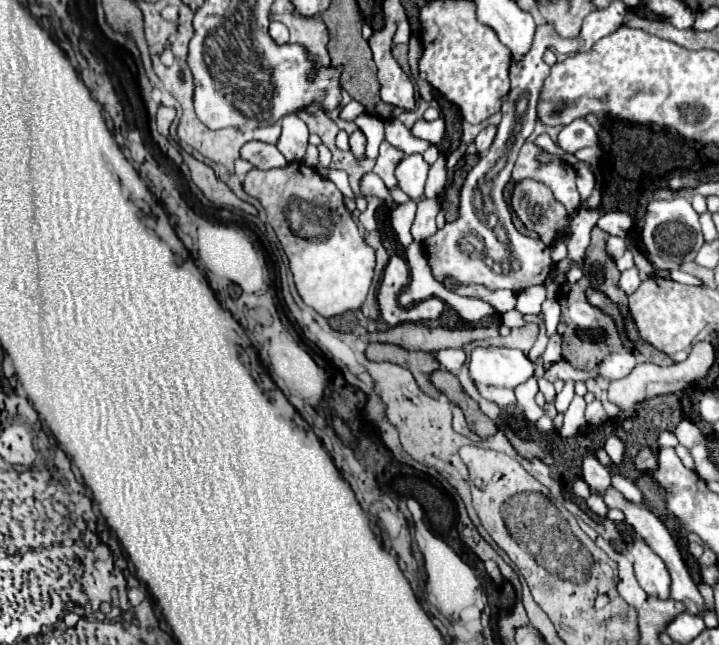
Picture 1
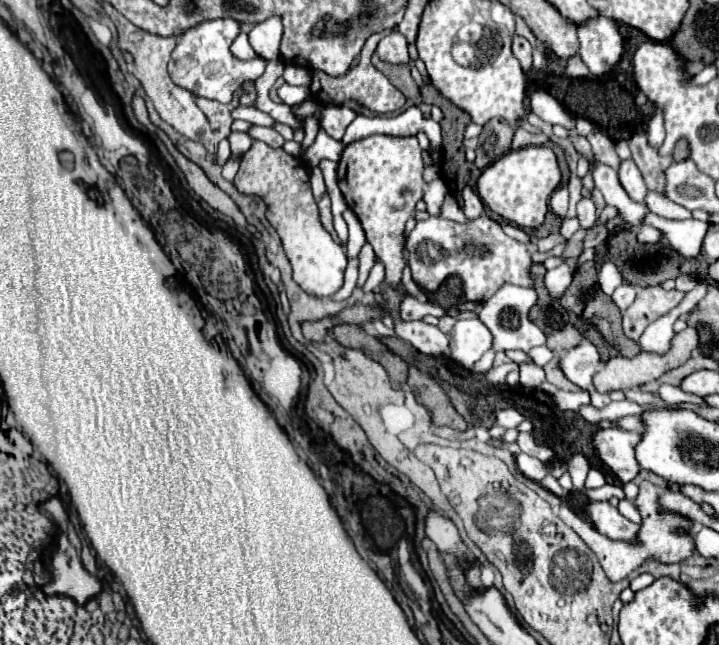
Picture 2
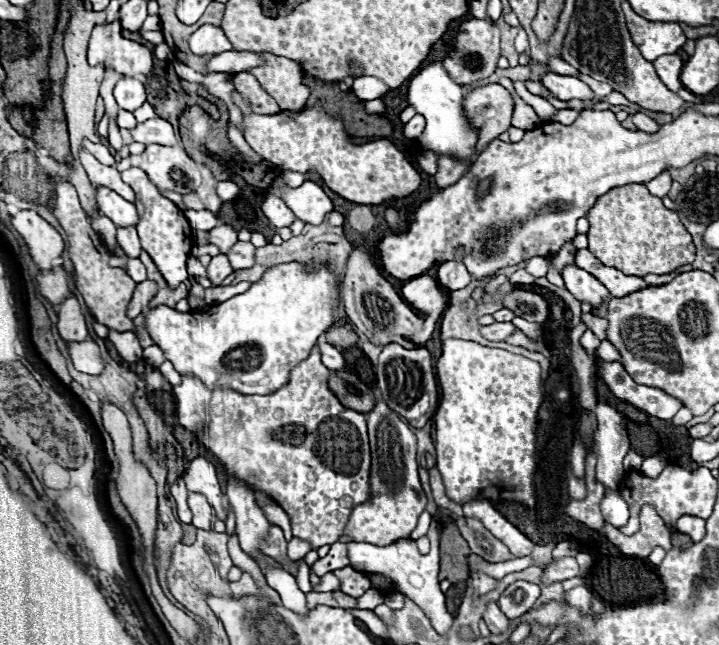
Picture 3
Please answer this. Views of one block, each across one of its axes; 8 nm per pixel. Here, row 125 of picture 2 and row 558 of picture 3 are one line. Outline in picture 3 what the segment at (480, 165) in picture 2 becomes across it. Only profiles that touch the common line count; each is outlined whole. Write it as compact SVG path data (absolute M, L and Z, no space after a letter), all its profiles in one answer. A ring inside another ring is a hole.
M456 518L456 526L460 530L460 534L464 536L464 540L470 544L472 552L478 556L484 556L484 560L488 562L506 562L512 558L512 554L508 552L508 548L496 540L476 518Z

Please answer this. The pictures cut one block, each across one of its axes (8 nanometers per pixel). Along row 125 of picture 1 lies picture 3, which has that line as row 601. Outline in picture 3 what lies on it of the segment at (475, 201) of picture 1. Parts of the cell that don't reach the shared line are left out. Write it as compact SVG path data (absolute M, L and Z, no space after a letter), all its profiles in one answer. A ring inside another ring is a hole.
M520 580L520 582L510 584L504 590L498 606L508 618L518 618L518 616L526 614L534 606L538 596L540 596L540 588L536 584Z

